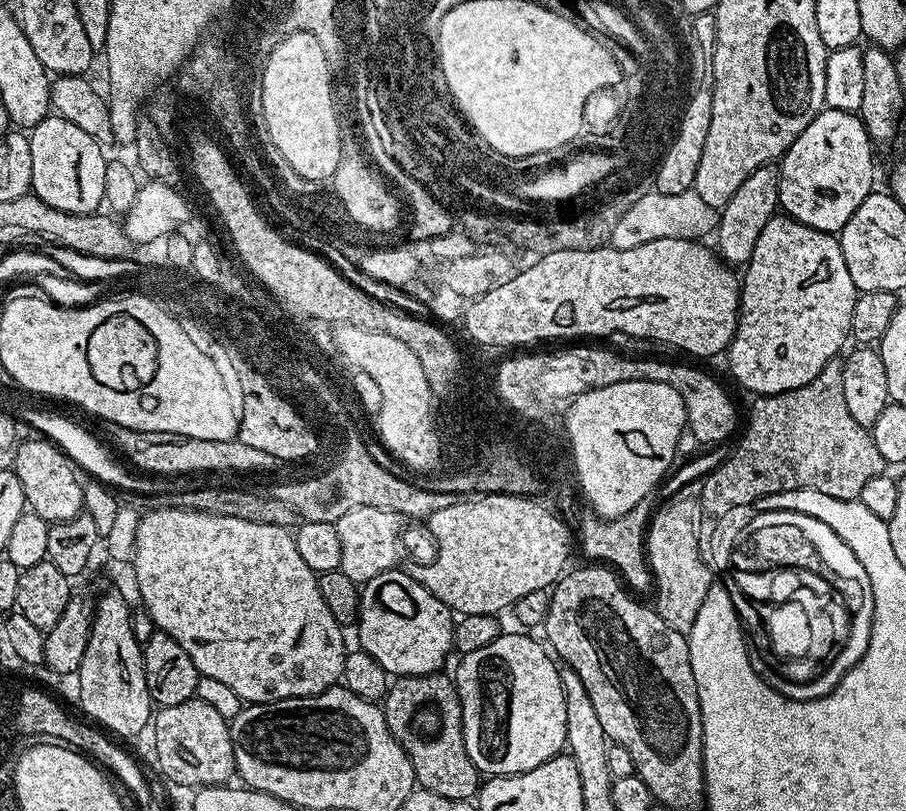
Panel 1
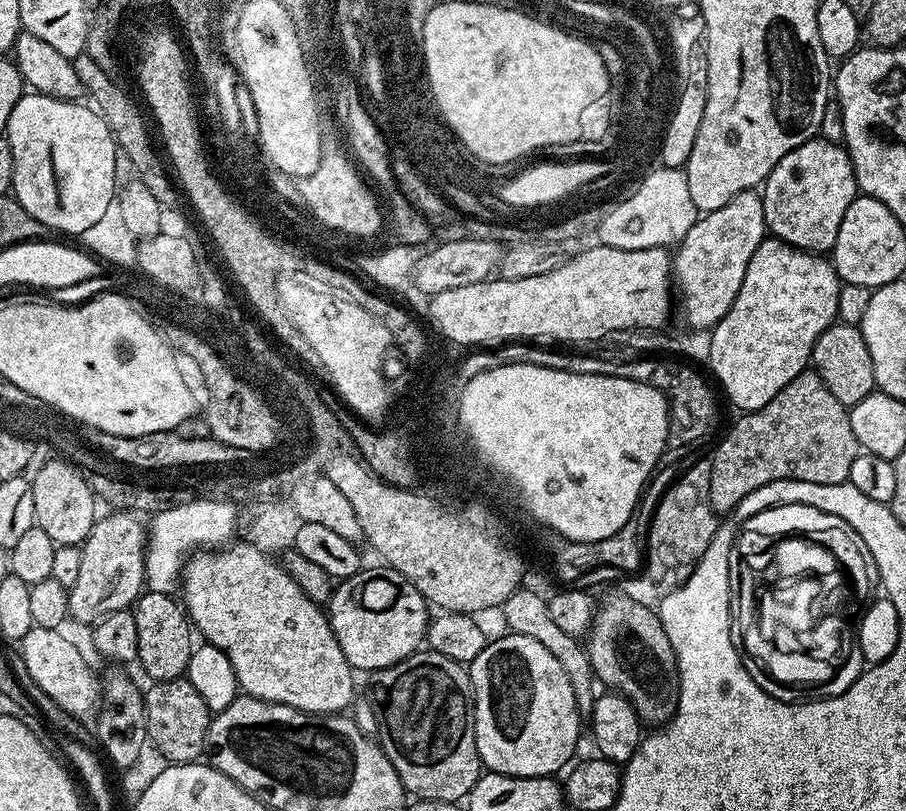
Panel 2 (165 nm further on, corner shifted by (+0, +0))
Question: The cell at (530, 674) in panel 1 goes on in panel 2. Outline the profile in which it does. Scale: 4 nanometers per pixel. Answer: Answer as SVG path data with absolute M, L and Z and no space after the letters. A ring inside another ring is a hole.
M517 632L503 635L498 637L497 640L495 638L489 639L488 645L482 650L482 654L478 654L478 658L474 658L470 665L472 697L476 707L474 710L474 730L476 731L476 745L478 746L481 765L487 771L500 772L503 776L552 776L556 774L559 768L565 767L564 769L567 769L569 767L568 759L575 754L576 747L580 744L582 714L576 705L574 686L570 682L566 670L562 670L558 658L554 658L554 654L550 654L550 650L546 650L546 646L542 646L542 642L534 642L534 638L526 638Z

